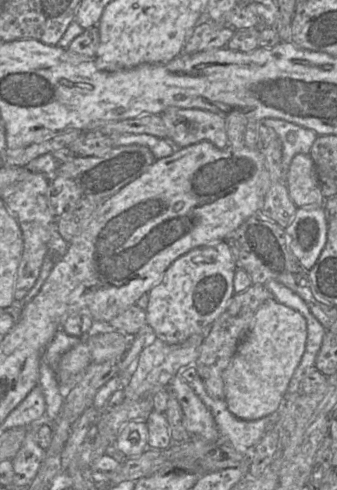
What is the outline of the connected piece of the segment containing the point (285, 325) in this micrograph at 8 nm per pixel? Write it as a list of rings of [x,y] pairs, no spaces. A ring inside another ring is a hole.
[[[274,298],[266,300],[257,310],[254,321],[239,343],[235,354],[223,373],[224,400],[229,411],[242,420],[256,420],[280,410],[288,384],[305,351],[307,324],[304,317]]]

